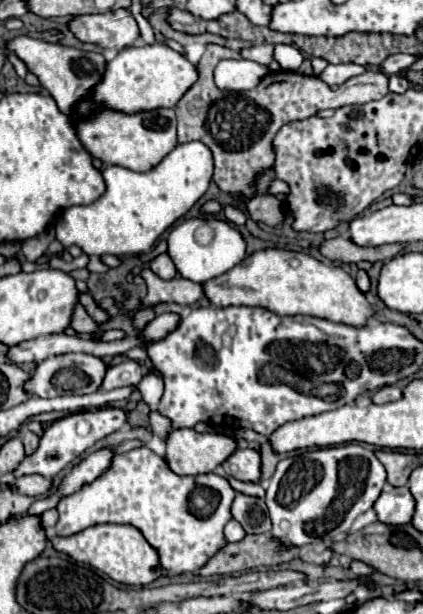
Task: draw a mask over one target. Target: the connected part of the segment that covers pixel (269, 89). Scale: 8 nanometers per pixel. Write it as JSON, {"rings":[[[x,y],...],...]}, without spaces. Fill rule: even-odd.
{"rings":[[[210,44],[206,48],[204,58],[200,60],[198,68],[198,82],[180,98],[176,104],[176,118],[178,118],[178,144],[184,142],[204,142],[212,154],[214,154],[214,182],[222,192],[232,194],[234,198],[248,202],[256,192],[256,180],[274,164],[272,156],[272,136],[288,122],[306,120],[314,116],[320,110],[328,108],[340,108],[346,104],[366,104],[372,100],[384,98],[388,90],[388,76],[368,70],[360,76],[354,76],[346,80],[342,86],[332,90],[316,76],[304,76],[300,72],[268,72],[262,82],[250,90],[250,94],[244,94],[244,104],[248,110],[242,110],[242,104],[234,104],[234,110],[228,112],[222,110],[222,114],[214,114],[214,110],[220,104],[228,104],[228,96],[222,94],[212,80],[212,72],[216,64],[224,58],[238,58],[238,52],[230,48],[222,48],[216,44]],[[248,122],[248,124],[246,124]]]}

